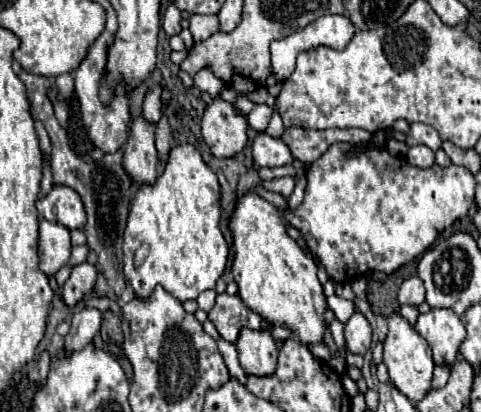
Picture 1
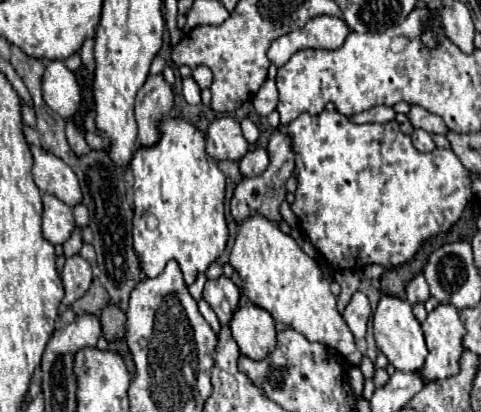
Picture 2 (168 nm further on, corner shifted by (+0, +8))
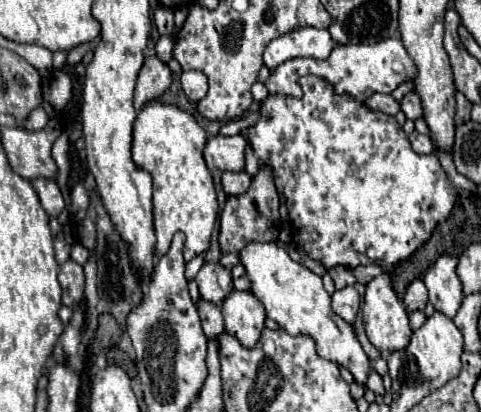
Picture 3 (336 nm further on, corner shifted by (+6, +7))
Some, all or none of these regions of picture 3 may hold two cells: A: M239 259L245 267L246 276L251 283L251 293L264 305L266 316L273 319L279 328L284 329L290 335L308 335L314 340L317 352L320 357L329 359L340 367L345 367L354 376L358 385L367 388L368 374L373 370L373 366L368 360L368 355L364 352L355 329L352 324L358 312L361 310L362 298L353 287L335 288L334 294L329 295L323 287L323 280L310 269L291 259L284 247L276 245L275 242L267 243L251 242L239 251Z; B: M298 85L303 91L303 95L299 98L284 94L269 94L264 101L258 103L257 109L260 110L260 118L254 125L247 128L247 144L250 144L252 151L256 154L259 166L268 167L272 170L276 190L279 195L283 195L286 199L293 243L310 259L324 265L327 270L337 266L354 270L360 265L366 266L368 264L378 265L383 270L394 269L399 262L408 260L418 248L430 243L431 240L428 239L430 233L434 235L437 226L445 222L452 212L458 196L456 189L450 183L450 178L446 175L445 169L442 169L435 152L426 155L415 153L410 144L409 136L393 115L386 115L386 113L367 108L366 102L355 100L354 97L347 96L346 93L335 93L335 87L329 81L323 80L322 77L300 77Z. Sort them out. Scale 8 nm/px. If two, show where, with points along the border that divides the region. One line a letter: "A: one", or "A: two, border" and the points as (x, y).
A: two, border (331, 296), (331, 309), (351, 324)
B: one

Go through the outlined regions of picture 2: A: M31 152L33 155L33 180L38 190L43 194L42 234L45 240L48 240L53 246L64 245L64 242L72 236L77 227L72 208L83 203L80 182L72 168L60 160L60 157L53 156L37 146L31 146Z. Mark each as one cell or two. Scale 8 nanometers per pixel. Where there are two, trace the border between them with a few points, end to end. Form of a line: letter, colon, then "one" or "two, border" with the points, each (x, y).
A: two, border (43, 195), (50, 193), (71, 208)

